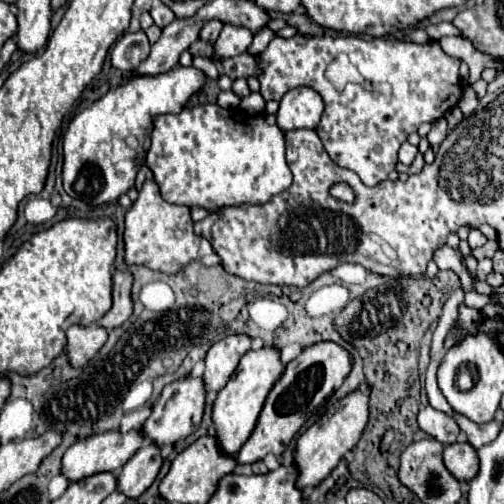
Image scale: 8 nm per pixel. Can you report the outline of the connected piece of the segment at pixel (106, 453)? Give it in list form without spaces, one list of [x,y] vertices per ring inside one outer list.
[[[141,428],[139,430],[129,430],[125,434],[121,434],[119,430],[113,430],[113,432],[103,432],[103,434],[89,436],[85,440],[75,442],[65,452],[65,456],[63,456],[63,472],[71,482],[81,480],[81,478],[91,476],[91,474],[97,474],[97,472],[117,472],[141,448],[143,442],[145,442],[145,436],[143,436]]]

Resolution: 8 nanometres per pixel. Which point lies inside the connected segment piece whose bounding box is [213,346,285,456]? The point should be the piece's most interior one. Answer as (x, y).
(237, 408)

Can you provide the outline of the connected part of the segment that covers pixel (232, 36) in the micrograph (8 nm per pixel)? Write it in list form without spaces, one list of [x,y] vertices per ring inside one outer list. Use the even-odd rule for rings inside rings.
[[[225,24],[219,38],[217,38],[217,42],[213,44],[211,62],[219,64],[225,58],[243,54],[249,48],[251,40],[253,40],[253,34],[247,28],[235,28],[231,24]]]

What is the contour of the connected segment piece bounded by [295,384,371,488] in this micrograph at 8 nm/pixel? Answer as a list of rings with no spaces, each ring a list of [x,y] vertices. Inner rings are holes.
[[[367,384],[363,388],[349,392],[337,404],[327,408],[325,414],[299,436],[295,450],[295,464],[299,466],[299,478],[297,478],[299,488],[317,486],[323,478],[329,476],[329,472],[339,464],[339,460],[359,442],[369,420],[369,396],[371,386]]]

